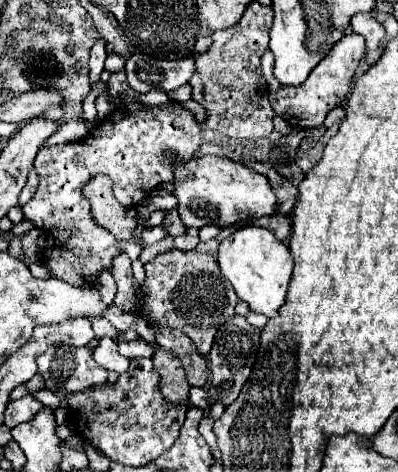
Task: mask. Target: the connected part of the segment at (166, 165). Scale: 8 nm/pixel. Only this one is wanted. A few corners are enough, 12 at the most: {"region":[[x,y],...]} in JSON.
{"region":[[130,102],[42,148],[22,206],[52,238],[50,276],[88,286],[122,254],[84,184],[138,206],[174,180],[202,128],[180,102]]}

